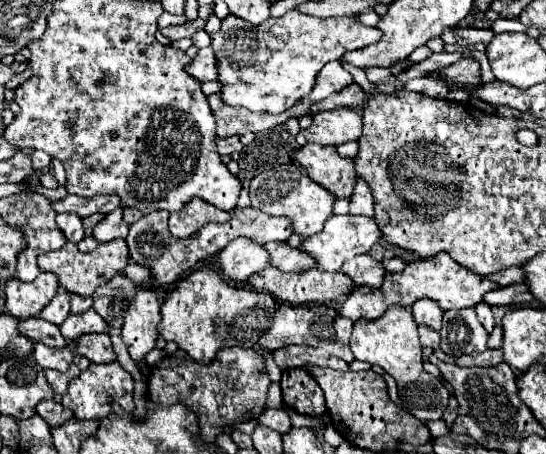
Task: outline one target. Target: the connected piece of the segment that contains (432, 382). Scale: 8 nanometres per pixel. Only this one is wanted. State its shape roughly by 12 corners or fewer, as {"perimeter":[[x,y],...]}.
{"perimeter":[[409,308],[355,322],[355,360],[395,378],[417,420],[443,416],[449,394],[423,370]]}

